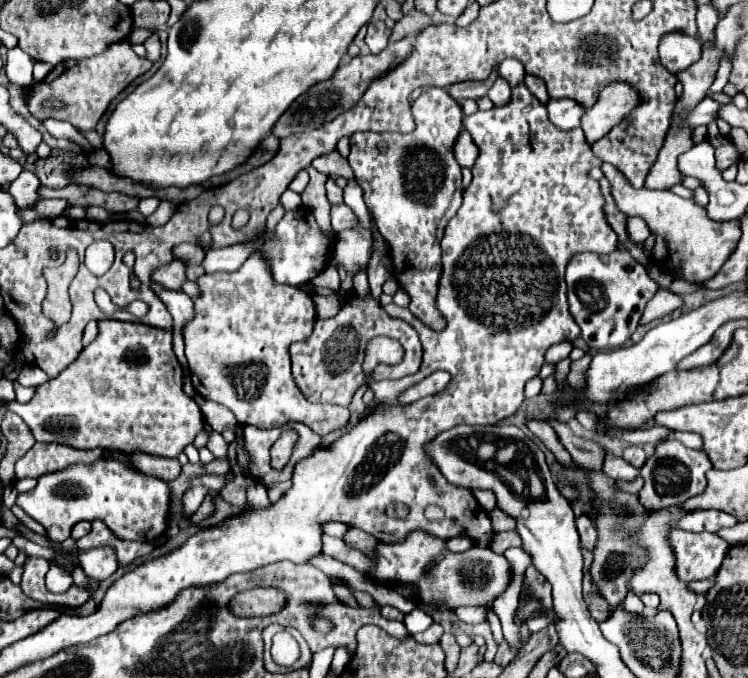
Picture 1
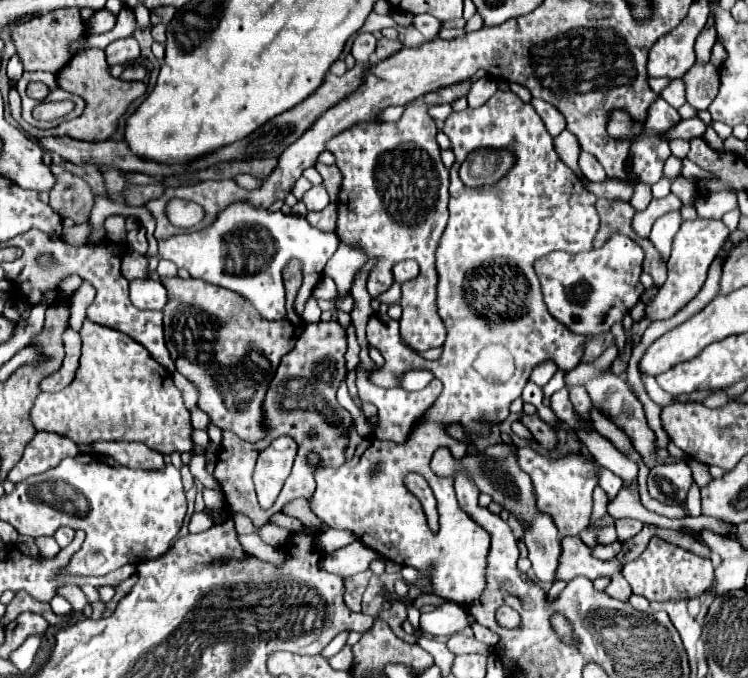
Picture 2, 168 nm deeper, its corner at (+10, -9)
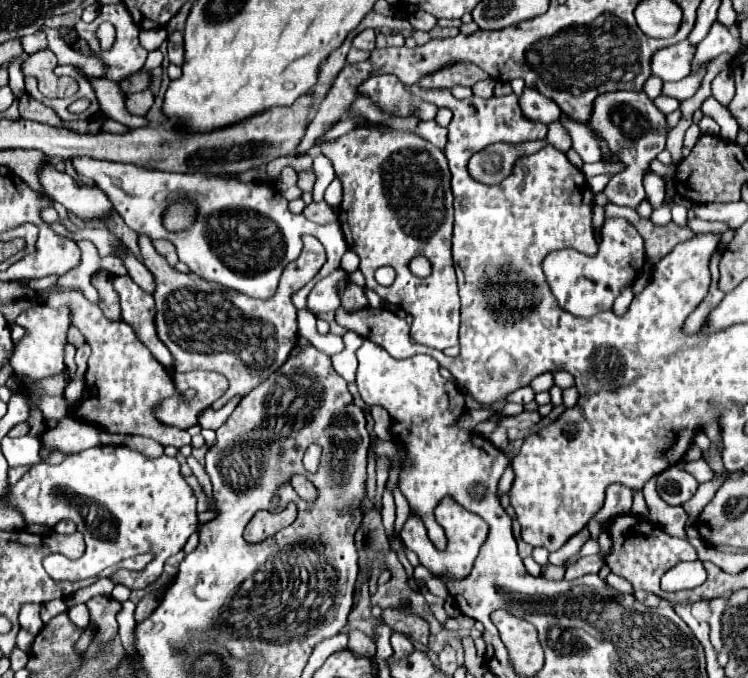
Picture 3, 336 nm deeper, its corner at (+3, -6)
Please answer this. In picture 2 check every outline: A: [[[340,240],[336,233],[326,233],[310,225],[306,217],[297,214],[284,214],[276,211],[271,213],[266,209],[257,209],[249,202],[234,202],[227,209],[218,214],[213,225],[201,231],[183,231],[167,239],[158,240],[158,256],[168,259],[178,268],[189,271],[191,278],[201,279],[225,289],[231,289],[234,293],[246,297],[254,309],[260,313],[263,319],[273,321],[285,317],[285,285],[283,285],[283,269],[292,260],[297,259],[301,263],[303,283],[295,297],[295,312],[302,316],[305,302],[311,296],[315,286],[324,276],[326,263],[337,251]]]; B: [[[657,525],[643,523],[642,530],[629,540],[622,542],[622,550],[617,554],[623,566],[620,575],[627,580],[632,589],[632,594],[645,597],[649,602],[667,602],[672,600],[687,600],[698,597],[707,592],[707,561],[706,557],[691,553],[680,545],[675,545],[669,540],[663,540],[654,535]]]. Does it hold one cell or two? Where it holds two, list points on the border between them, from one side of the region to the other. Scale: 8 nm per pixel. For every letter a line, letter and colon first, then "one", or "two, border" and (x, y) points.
A: one
B: two, border (654, 535), (648, 541), (641, 554), (623, 567)

